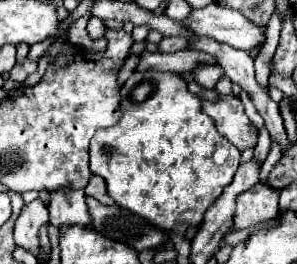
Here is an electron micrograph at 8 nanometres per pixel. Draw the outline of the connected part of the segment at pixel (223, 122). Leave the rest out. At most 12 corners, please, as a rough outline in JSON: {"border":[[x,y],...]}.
{"border":[[233,97],[203,101],[217,131],[239,151],[255,147],[257,129]]}

